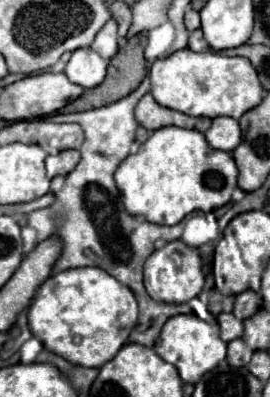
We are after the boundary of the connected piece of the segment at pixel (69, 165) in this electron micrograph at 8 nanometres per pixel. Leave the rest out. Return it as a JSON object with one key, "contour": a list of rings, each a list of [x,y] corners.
{"contour":[[[70,149],[70,151],[60,151],[58,155],[50,155],[46,157],[46,171],[48,177],[56,177],[56,175],[68,175],[76,163],[80,161],[80,153]]]}

